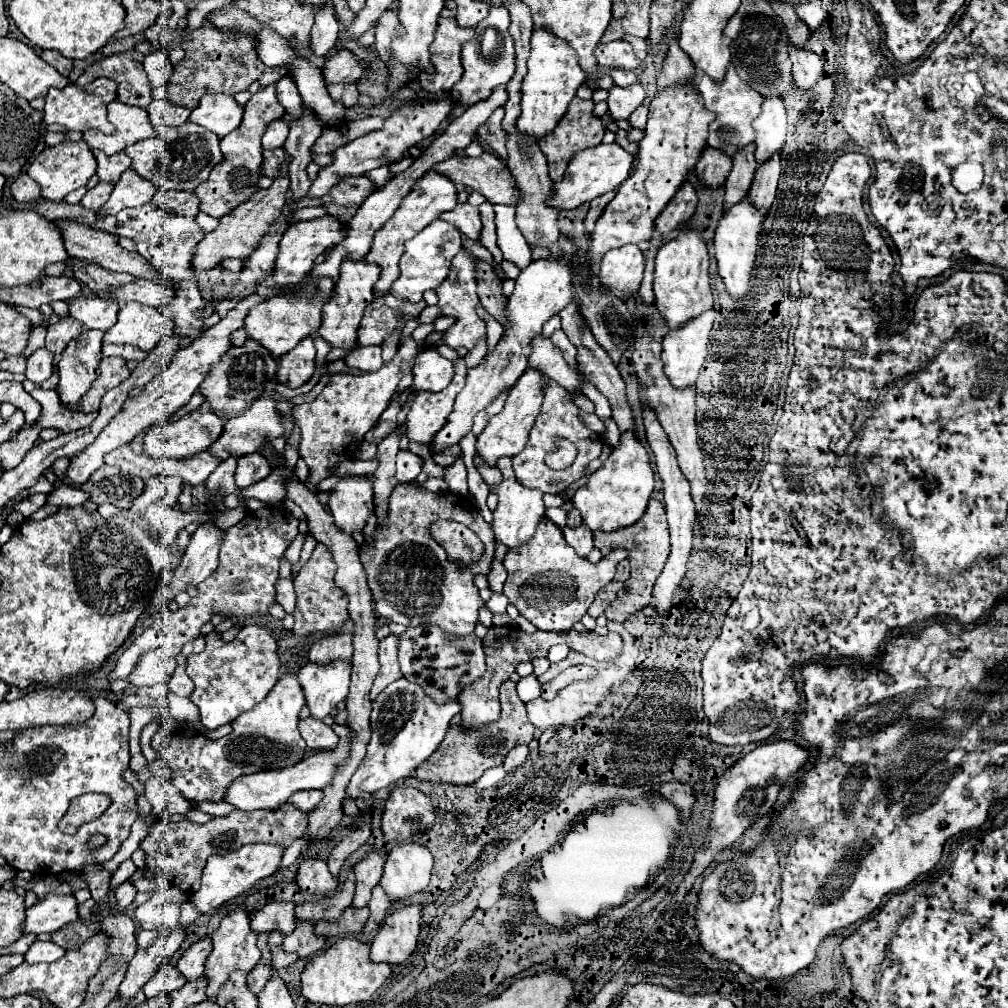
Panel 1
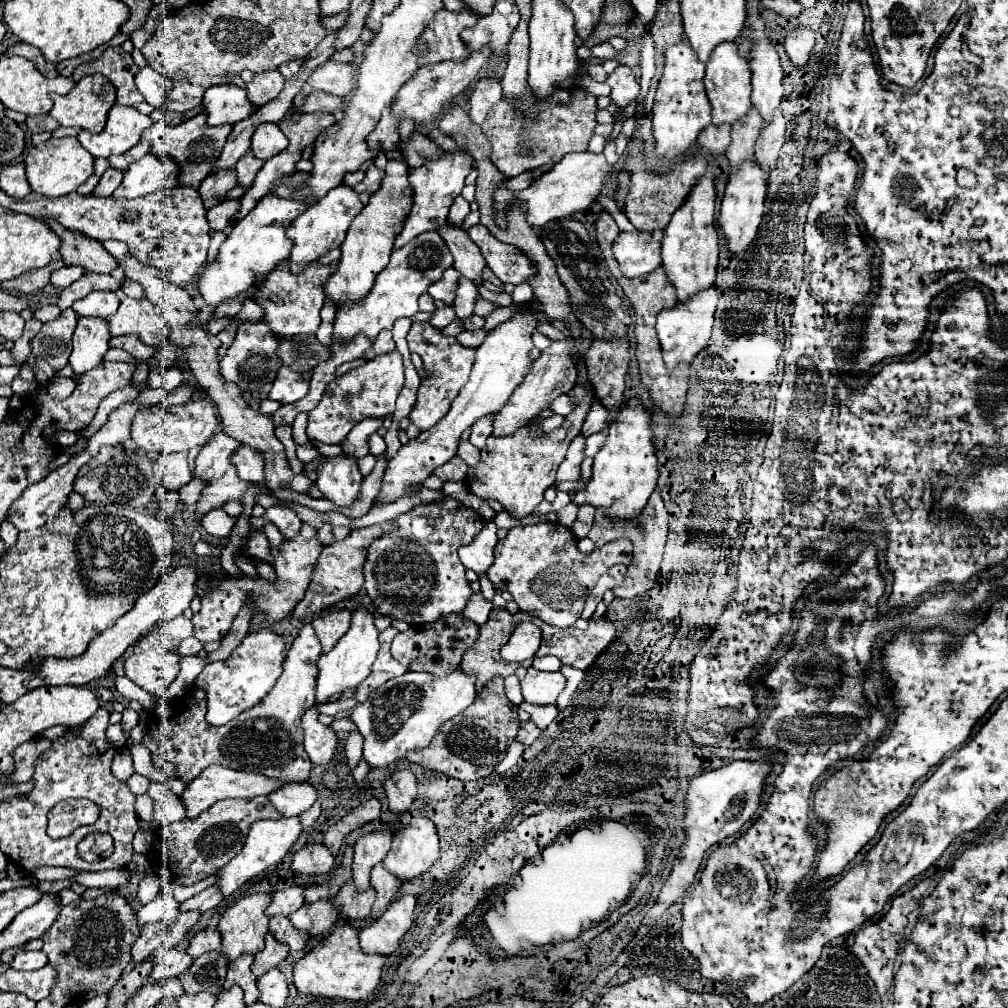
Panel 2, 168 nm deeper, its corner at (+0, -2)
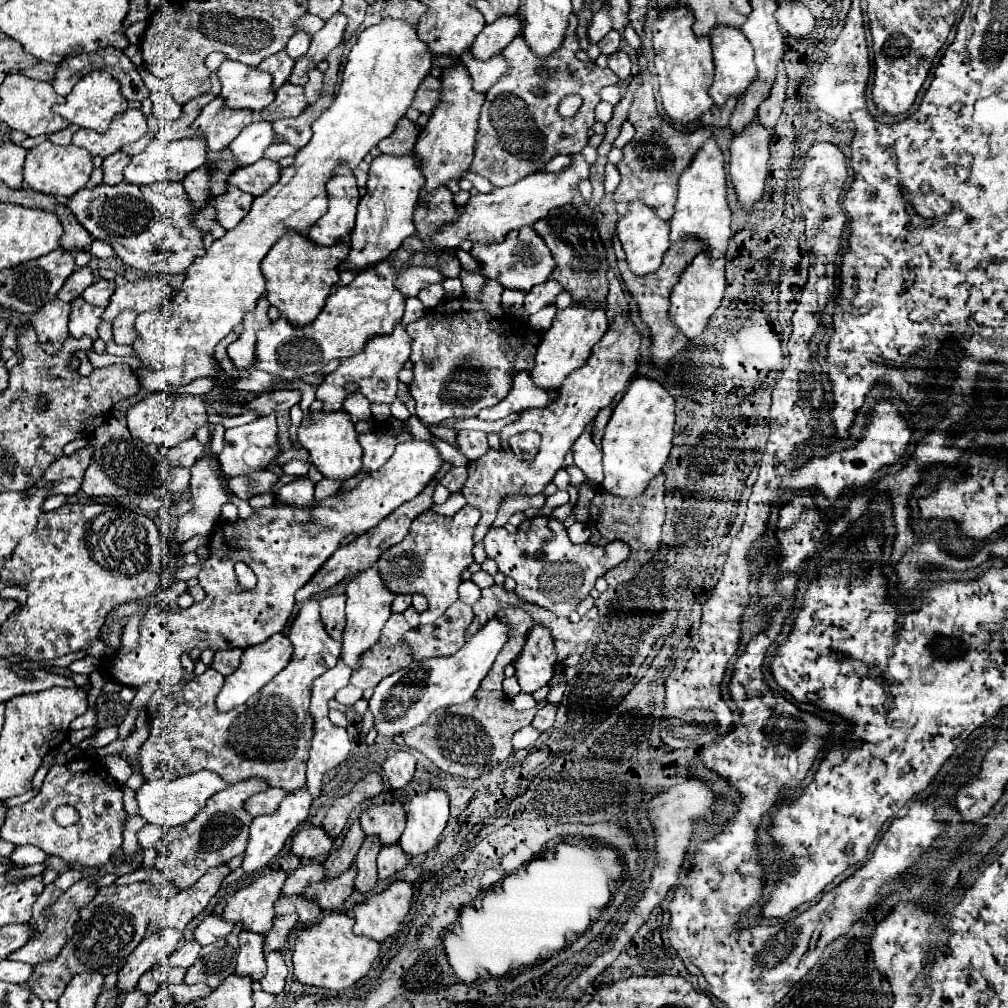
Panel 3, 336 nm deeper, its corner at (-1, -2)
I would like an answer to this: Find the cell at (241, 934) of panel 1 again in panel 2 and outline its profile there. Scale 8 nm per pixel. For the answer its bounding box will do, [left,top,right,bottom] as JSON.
[218,894,270,962]

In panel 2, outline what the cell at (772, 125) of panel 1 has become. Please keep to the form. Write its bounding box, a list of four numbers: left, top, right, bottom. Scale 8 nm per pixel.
[750,18,782,124]

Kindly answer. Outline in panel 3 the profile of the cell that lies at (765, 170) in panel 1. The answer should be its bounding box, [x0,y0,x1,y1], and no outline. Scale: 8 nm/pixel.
[757,64,787,130]

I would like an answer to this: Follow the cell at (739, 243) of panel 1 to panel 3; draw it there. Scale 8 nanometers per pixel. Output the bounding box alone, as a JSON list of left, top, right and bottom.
[729,118,771,208]

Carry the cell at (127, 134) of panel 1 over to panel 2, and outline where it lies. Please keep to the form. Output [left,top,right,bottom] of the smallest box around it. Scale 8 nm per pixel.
[78,104,152,158]

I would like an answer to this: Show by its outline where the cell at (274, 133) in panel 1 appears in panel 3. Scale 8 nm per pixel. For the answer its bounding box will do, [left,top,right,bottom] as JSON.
[229,120,273,166]

